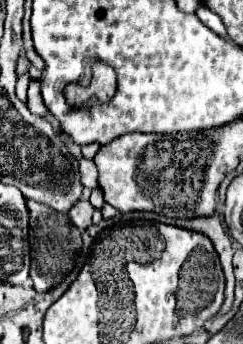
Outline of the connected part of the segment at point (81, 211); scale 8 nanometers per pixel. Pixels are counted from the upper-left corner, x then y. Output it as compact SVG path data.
M79 200L69 210L69 218L77 228L87 228L91 224L91 216L93 216L93 206L89 202L83 202L83 200Z

